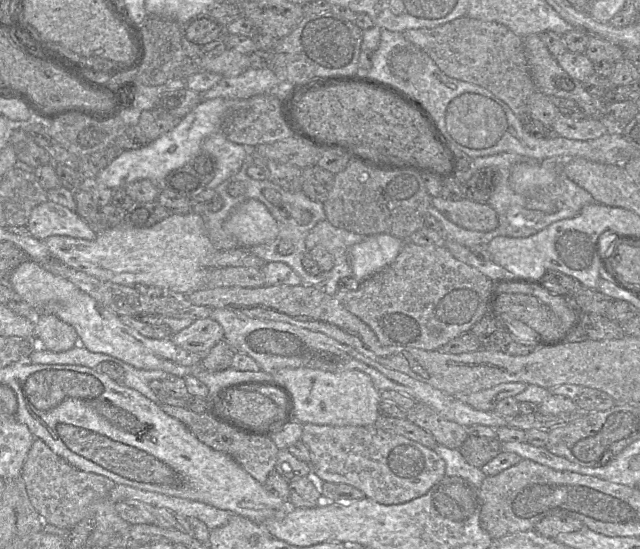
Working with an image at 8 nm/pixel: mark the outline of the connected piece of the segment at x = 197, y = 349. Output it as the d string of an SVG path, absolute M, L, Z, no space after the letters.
M212 318L196 319L171 340L177 346L192 353L206 354L218 342L224 339L222 326Z

